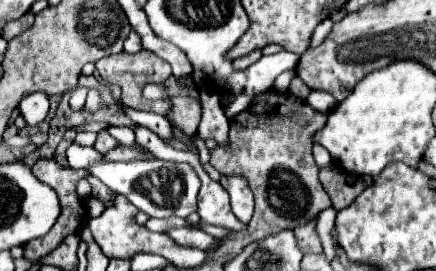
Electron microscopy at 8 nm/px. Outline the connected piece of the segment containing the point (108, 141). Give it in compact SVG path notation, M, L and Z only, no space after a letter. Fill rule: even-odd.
M101 130L101 132L97 134L97 142L95 142L95 148L97 148L97 152L101 152L101 154L107 154L109 150L117 148L117 140L115 140L115 138L113 138L109 132Z

